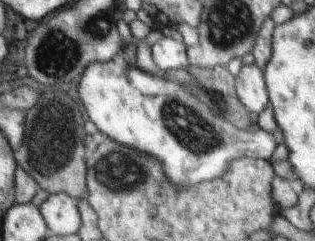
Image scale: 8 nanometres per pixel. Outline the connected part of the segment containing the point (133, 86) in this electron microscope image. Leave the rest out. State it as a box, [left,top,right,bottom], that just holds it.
[77,20,278,190]

